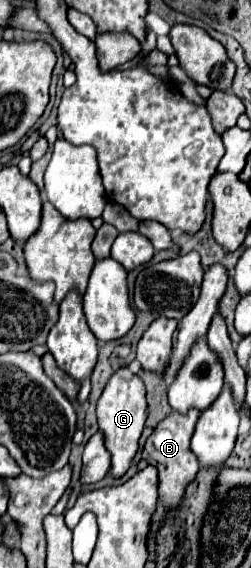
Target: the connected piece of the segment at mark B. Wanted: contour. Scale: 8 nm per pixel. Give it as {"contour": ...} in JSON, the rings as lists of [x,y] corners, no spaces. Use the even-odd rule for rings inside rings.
{"contour":[[[190,409],[188,413],[170,413],[164,421],[158,423],[158,427],[154,429],[154,433],[148,437],[146,447],[142,451],[142,459],[148,461],[148,465],[154,465],[158,469],[158,477],[160,477],[160,497],[164,505],[172,505],[176,507],[182,497],[180,493],[184,493],[184,485],[188,485],[188,481],[192,481],[192,477],[196,477],[198,473],[198,461],[196,455],[190,449],[190,437],[194,433],[196,421],[200,417],[198,409]]]}

